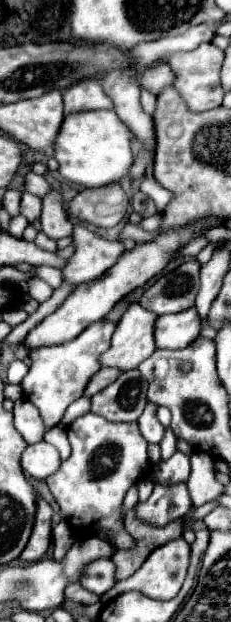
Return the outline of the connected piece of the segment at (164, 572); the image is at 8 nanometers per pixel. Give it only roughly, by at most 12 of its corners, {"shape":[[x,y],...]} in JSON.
{"shape":[[183,538],[155,548],[131,578],[101,596],[103,604],[139,590],[155,600],[179,592],[189,566]]}

